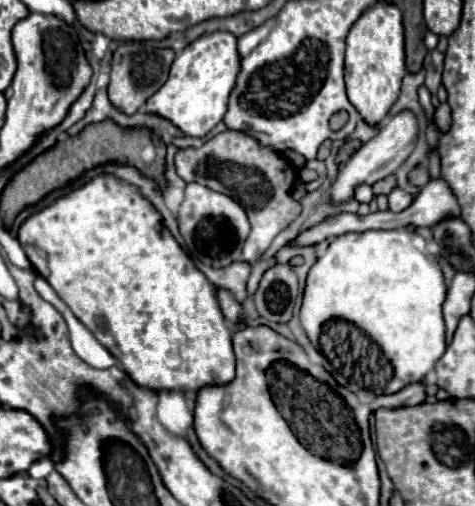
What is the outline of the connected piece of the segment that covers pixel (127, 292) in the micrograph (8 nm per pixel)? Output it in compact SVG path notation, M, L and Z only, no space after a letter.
M99 174L93 180L85 182L83 186L67 192L65 196L53 200L49 206L45 206L39 212L33 212L17 230L17 240L23 248L23 252L27 254L29 262L33 264L33 268L51 284L51 288L57 292L57 296L71 308L71 312L87 326L91 328L91 332L95 334L95 338L109 350L113 352L113 356L121 362L123 370L133 378L135 384L139 384L141 388L149 388L149 390L197 390L205 384L227 384L229 380L233 380L235 376L235 354L233 354L233 346L231 346L231 332L225 326L217 296L215 296L215 288L213 284L209 284L209 280L205 278L205 274L195 268L193 260L185 254L185 250L179 246L179 242L173 238L173 234L169 232L167 226L163 226L163 218L161 214L155 210L155 206L139 192L137 186L115 178L113 174Z

